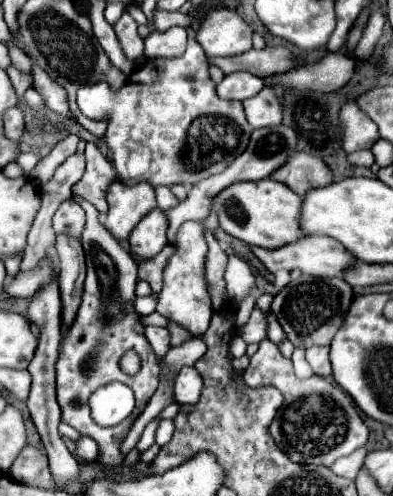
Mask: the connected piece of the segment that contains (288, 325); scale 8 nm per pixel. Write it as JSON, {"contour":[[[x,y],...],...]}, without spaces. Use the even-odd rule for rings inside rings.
{"contour":[[[300,275],[274,297],[272,311],[292,345],[308,349],[312,345],[330,345],[348,313],[352,299],[354,291],[342,277]]]}

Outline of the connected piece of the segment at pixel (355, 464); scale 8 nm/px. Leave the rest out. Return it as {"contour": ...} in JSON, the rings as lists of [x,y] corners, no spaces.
{"contour":[[[360,447],[360,449],[356,449],[354,453],[336,459],[330,469],[332,469],[336,475],[348,477],[348,479],[356,479],[358,469],[362,467],[362,463],[364,463],[364,459],[366,459],[366,453],[368,453],[368,451],[366,451],[364,447]]]}

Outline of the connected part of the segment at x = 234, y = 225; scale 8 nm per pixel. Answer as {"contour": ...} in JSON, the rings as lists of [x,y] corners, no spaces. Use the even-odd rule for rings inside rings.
{"contour":[[[262,179],[262,181],[240,181],[234,183],[226,189],[222,189],[214,199],[212,199],[212,211],[218,215],[220,227],[248,243],[248,245],[258,245],[266,249],[276,249],[286,243],[296,241],[304,233],[298,227],[298,215],[300,215],[300,197],[284,187],[284,183],[278,183],[274,179]]]}

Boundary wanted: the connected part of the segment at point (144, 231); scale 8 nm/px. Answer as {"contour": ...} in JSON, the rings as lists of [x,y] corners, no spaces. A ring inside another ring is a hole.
{"contour":[[[156,207],[136,225],[136,231],[132,231],[128,239],[130,253],[138,259],[150,259],[152,255],[160,253],[162,247],[168,243],[166,231],[168,231],[168,219],[164,211]]]}

